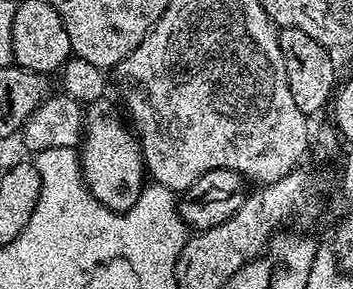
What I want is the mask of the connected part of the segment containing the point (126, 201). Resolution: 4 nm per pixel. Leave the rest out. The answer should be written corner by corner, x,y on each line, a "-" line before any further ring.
106,101
87,108
84,115
84,134
80,145
82,176
98,201
110,210
122,212
135,205
145,181
145,161
135,134
112,113

